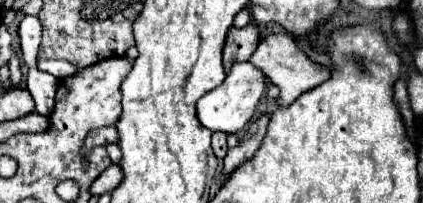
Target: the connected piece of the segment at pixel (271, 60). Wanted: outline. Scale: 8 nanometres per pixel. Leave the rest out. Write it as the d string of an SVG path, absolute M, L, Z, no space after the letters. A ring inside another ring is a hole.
M276 32L276 34L264 36L264 38L260 40L256 52L252 54L250 62L252 62L256 68L260 68L272 84L276 84L276 86L280 88L280 96L278 96L280 106L292 104L292 102L296 100L296 96L300 96L302 92L306 92L306 90L310 90L310 88L314 88L314 86L318 86L318 84L322 84L322 82L330 76L330 72L328 72L324 66L312 62L312 60L296 46L294 38L292 38L288 32Z

